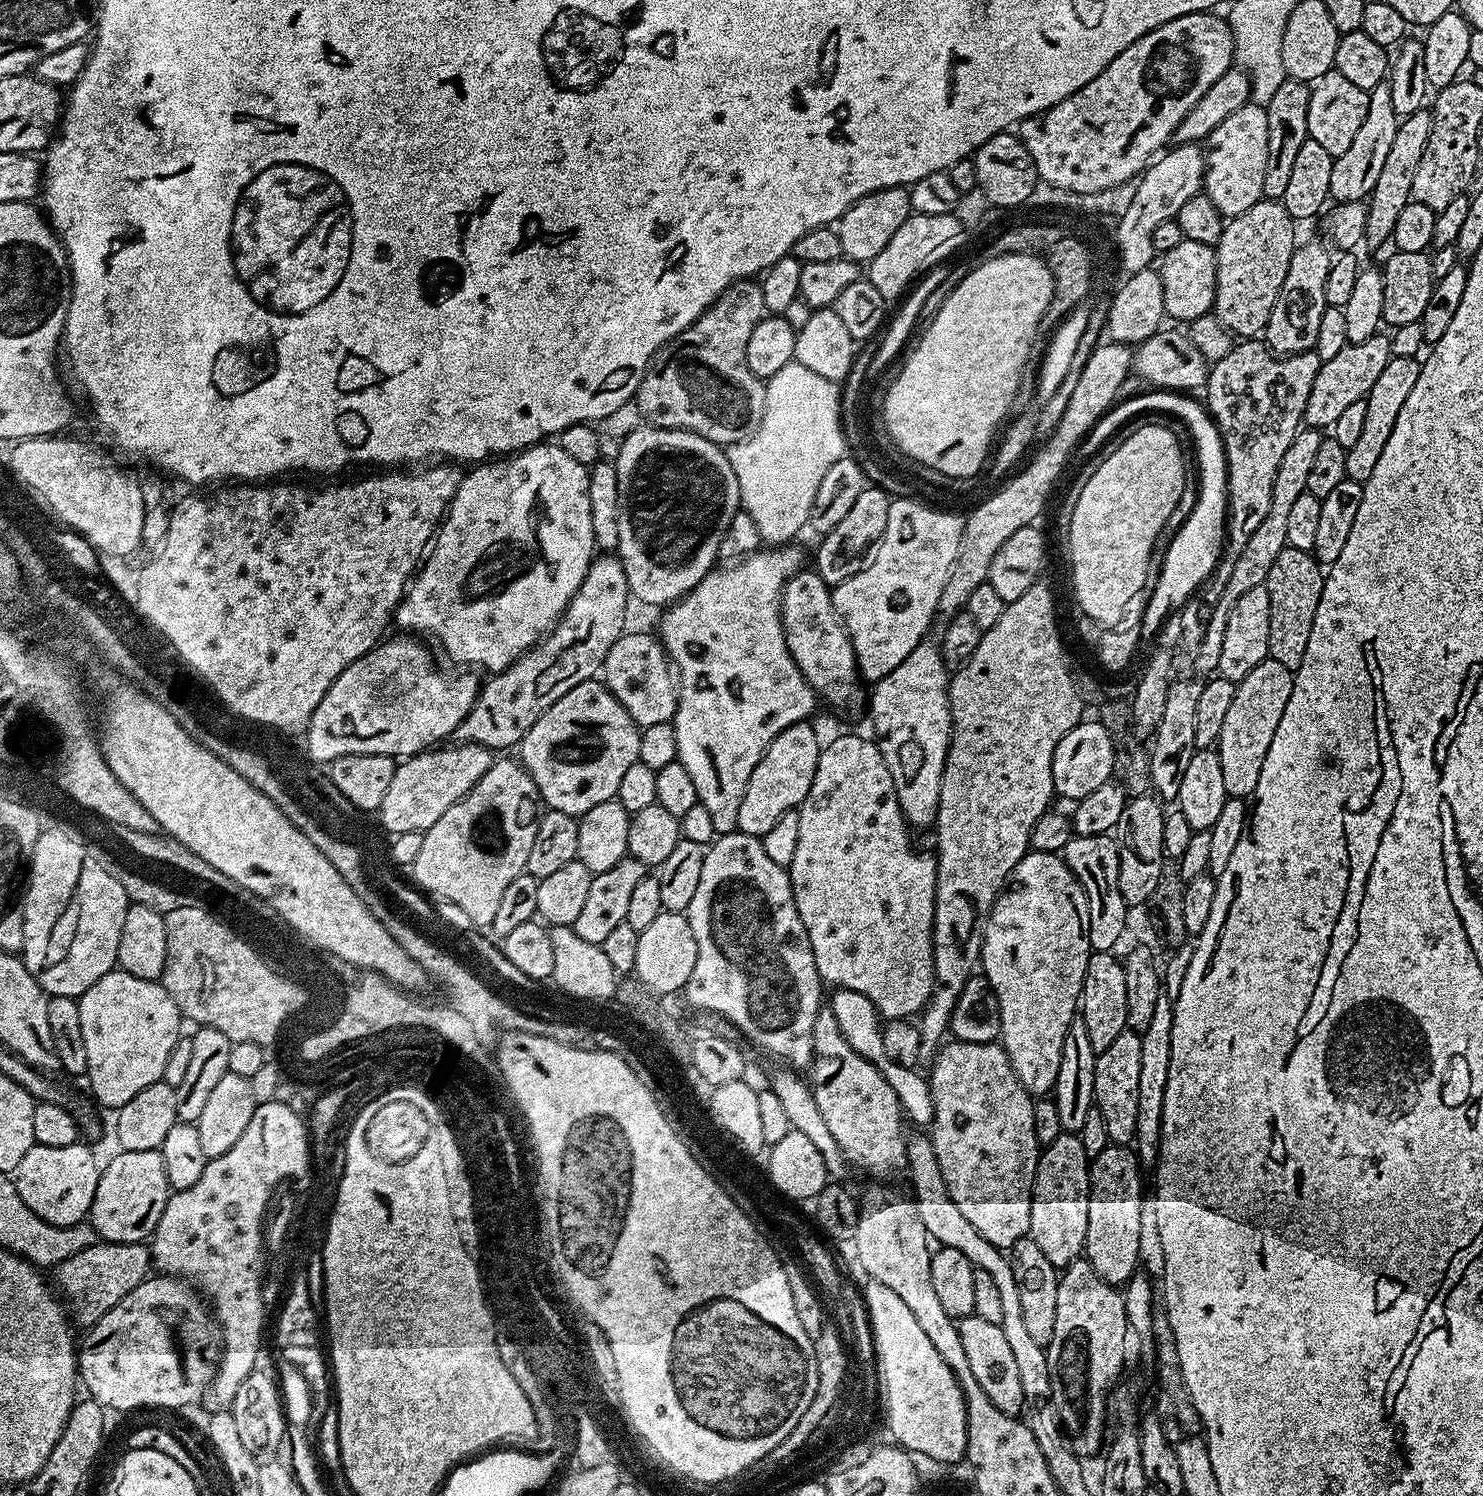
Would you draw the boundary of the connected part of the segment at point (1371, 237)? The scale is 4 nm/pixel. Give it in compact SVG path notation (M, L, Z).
M1427 107L1419 108L1413 116L1403 117L1397 123L1394 143L1386 153L1386 163L1378 173L1378 182L1374 182L1374 190L1367 198L1368 217L1366 218L1366 234L1364 244L1367 247L1380 248L1391 241L1394 226L1398 223L1398 214L1412 199L1414 173L1418 170L1418 162L1422 162L1422 154L1426 150L1426 142L1432 129L1432 113Z

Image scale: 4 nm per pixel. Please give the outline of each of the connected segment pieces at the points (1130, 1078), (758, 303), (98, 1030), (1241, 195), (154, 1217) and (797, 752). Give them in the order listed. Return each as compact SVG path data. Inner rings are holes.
M1126 1030L1106 1046L1104 1052L1096 1057L1094 1070L1094 1107L1100 1111L1102 1122L1106 1122L1106 1134L1109 1141L1128 1146L1136 1138L1138 1120L1138 1073L1142 1067L1142 1042L1140 1032Z
M755 279L735 280L727 290L721 294L710 307L699 316L692 325L682 334L678 334L673 340L669 340L654 357L654 363L649 367L648 372L642 378L634 397L634 405L645 416L647 423L653 428L681 428L687 432L698 434L710 442L721 446L737 444L739 440L745 440L747 436L756 433L756 427L762 422L764 413L764 389L765 381L761 377L754 375L750 366L746 366L746 342L750 342L750 334L754 334L754 326L758 326L760 319L763 319L764 309L762 305L762 296L760 284Z
M113 970L85 990L78 1003L82 1038L86 1042L86 1081L92 1087L91 1099L101 1109L126 1106L138 1090L163 1080L166 1058L170 1058L170 1050L174 1050L182 1035L180 1011L163 983Z
M1251 102L1244 104L1222 126L1214 126L1206 141L1206 167L1204 170L1203 195L1214 202L1221 216L1231 218L1250 210L1264 196L1262 178L1266 178L1266 111L1261 105Z
M134 1150L133 1152L117 1151L116 1156L112 1156L108 1160L108 1165L105 1163L100 1169L100 1177L98 1178L98 1190L94 1190L94 1202L90 1213L90 1223L97 1237L101 1241L110 1244L143 1244L151 1237L158 1226L158 1218L162 1218L162 1210L166 1210L166 1202L170 1195L168 1187L168 1179L166 1178L166 1162L162 1158L159 1150Z
M805 722L786 726L782 734L772 739L758 766L754 766L750 782L746 782L746 794L742 794L742 806L738 806L736 827L739 831L763 838L782 814L799 809L806 794L810 794L810 782L814 782L814 770L818 770L822 747L822 739L810 725Z

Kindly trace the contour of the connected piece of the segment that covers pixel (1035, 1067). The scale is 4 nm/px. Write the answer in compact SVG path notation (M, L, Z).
M1030 850L1016 863L1004 891L988 911L988 921L984 924L984 945L980 948L980 964L984 979L996 995L1003 1043L1013 1053L1020 1052L1031 1042L1032 1036L1036 1036L1036 1064L1015 1065L1016 1076L1033 1097L1047 1097L1055 1089L1062 1042L1070 1022L1077 1015L1086 966L1092 954L1084 887L1064 863L1063 855Z

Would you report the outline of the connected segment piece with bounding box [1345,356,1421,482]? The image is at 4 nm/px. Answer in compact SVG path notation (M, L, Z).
M1392 356L1386 362L1378 382L1370 390L1366 398L1366 422L1362 426L1362 434L1358 442L1350 446L1345 454L1345 474L1349 480L1366 481L1370 474L1374 474L1374 466L1378 457L1382 454L1386 441L1390 439L1390 433L1394 431L1394 422L1398 422L1398 414L1406 402L1410 390L1414 390L1414 382L1418 382L1421 361L1417 357L1398 358Z

